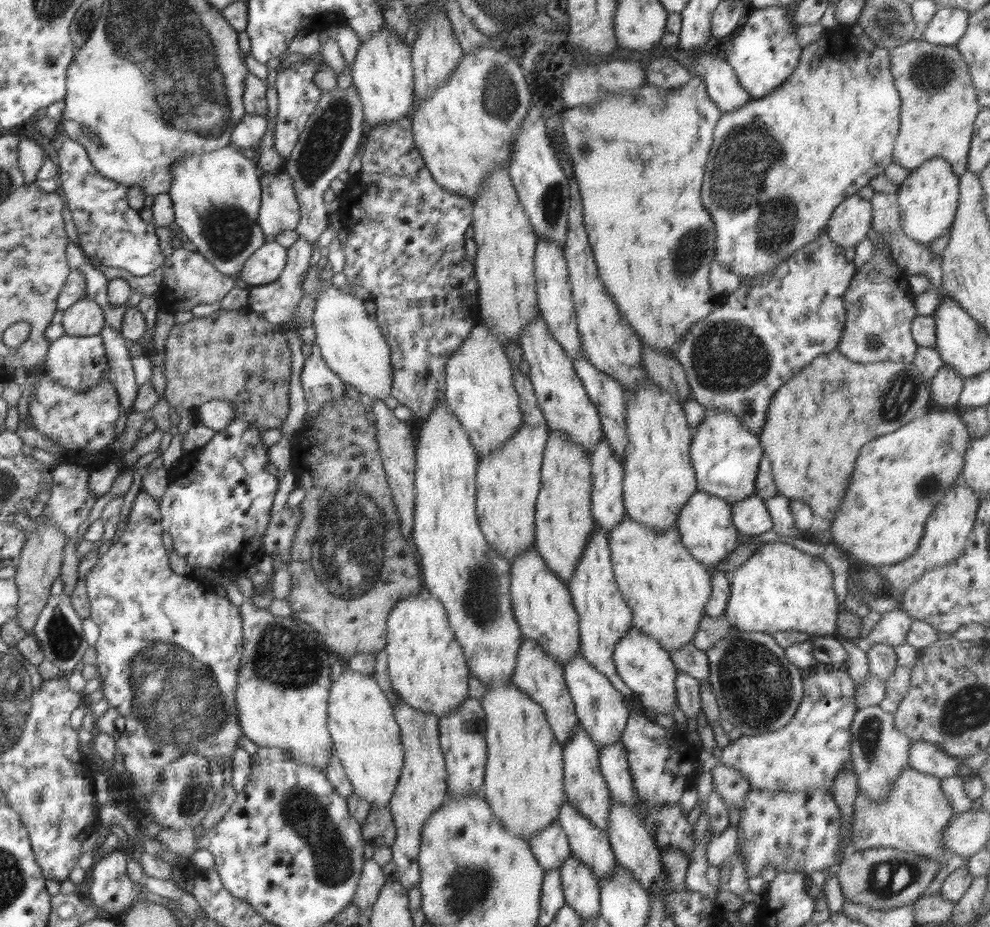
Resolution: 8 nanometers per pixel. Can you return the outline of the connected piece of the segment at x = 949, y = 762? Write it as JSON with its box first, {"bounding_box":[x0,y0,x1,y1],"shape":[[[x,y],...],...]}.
{"bounding_box":[908,739,961,777],"shape":[[[924,739],[910,742],[908,765],[920,772],[944,777],[956,776],[961,766],[961,759],[948,755],[936,743]]]}

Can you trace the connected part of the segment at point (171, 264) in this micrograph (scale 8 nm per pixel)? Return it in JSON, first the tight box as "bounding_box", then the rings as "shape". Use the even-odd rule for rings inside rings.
{"bounding_box":[158,247,239,316],"shape":[[[183,247],[174,249],[172,255],[165,258],[162,265],[162,287],[158,308],[177,316],[179,312],[191,311],[194,306],[200,303],[218,303],[239,284],[239,279],[236,276],[220,273],[197,251],[190,251]]]}

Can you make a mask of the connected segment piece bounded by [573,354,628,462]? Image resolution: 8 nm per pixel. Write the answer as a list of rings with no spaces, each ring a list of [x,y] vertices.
[[[578,355],[576,361],[573,362],[576,374],[582,380],[584,388],[588,397],[591,399],[592,404],[596,406],[598,415],[601,421],[601,430],[607,442],[610,443],[610,447],[613,448],[612,453],[615,454],[617,460],[623,461],[626,453],[626,445],[628,445],[628,438],[626,438],[626,422],[625,422],[625,388],[622,387],[622,383],[616,379],[610,377],[606,373],[598,370],[598,367],[590,363],[588,357]]]

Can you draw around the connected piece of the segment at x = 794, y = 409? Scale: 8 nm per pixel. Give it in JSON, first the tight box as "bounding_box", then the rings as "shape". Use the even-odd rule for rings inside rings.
{"bounding_box":[759,348,930,522],"shape":[[[837,348],[816,357],[804,369],[800,369],[790,382],[776,390],[759,435],[779,494],[790,500],[804,501],[810,505],[813,514],[820,514],[832,522],[838,505],[842,503],[840,498],[844,497],[858,450],[872,438],[890,434],[915,418],[925,416],[929,413],[927,406],[930,397],[929,381],[922,378],[913,362],[906,365],[892,361],[858,364],[848,360]]]}

